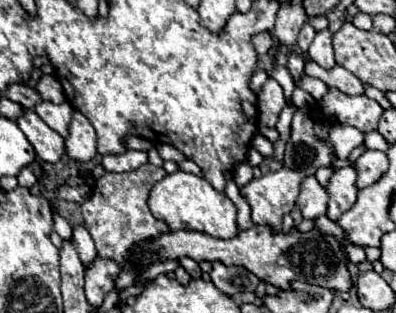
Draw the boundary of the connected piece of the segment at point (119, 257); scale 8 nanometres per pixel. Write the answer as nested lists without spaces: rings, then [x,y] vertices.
[[[145,163],[139,169],[129,171],[129,173],[105,173],[103,177],[99,177],[95,181],[95,189],[93,189],[91,197],[81,205],[85,227],[97,245],[99,257],[111,259],[121,267],[121,273],[115,279],[117,291],[129,289],[153,265],[151,253],[131,253],[133,247],[137,243],[155,239],[155,237],[171,231],[165,221],[153,217],[153,213],[147,205],[149,191],[165,175],[167,175],[167,171],[163,167],[155,167],[151,163]]]

